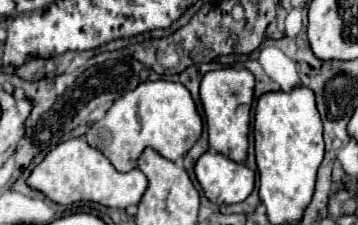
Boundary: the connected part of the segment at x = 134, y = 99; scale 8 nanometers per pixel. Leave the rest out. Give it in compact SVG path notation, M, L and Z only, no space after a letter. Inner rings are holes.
M155 80L141 82L135 90L117 98L105 116L89 126L85 138L87 144L105 154L119 172L127 172L135 166L141 150L147 146L169 160L183 158L201 136L201 130L203 120L197 114L189 90L179 82Z

